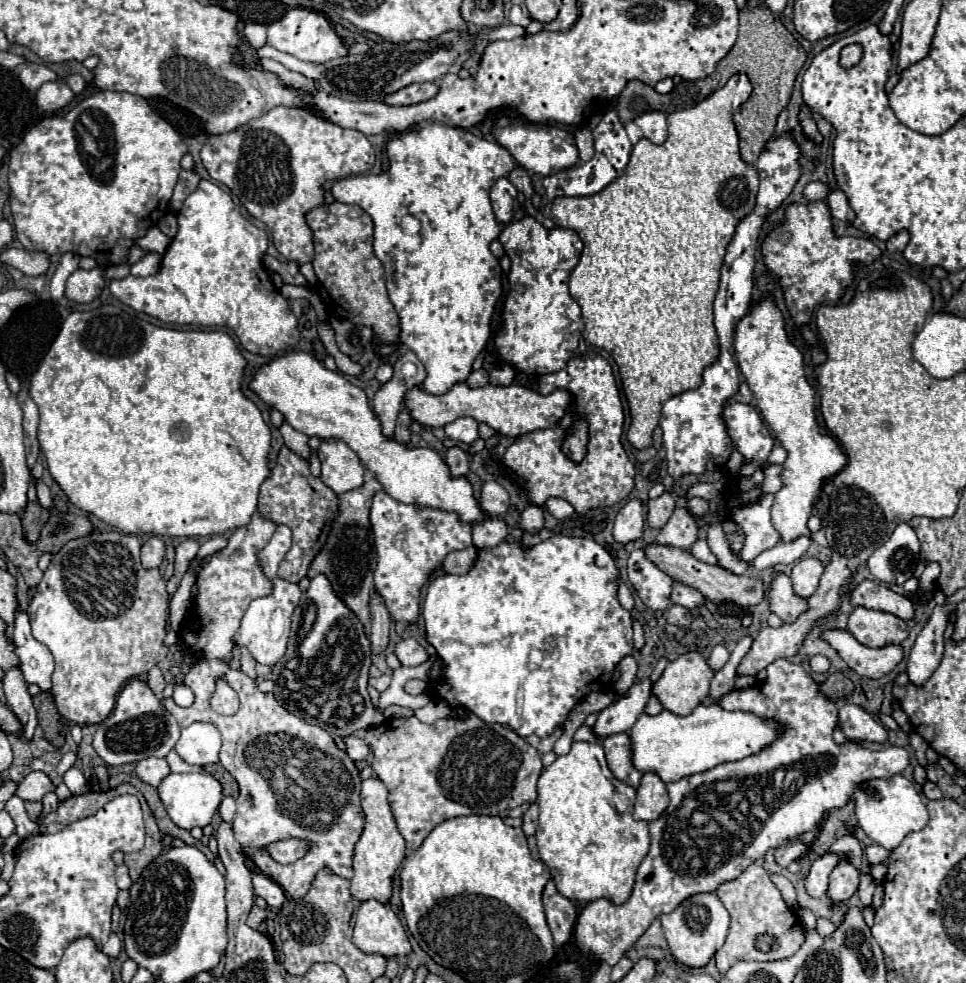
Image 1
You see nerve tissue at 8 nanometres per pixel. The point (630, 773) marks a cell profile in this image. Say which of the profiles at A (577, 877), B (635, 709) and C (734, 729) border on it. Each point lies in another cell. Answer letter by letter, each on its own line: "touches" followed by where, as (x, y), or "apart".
A: touches (610, 768)
B: touches (615, 733)
C: touches (631, 755)

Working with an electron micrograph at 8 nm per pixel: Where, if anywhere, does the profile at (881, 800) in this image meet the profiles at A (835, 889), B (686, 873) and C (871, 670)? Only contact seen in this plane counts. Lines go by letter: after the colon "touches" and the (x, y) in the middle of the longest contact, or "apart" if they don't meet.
A: apart
B: touches (871, 779)
C: apart

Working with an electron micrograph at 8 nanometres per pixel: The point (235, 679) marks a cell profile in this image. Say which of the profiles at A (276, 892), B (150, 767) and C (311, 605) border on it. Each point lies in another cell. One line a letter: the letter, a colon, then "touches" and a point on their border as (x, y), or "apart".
A: touches (272, 879)
B: apart
C: touches (301, 717)

